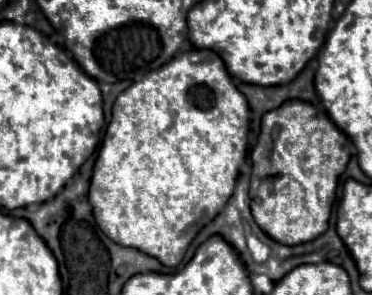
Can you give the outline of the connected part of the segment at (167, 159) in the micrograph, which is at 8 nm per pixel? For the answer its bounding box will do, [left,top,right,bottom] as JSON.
[89,49,249,267]

